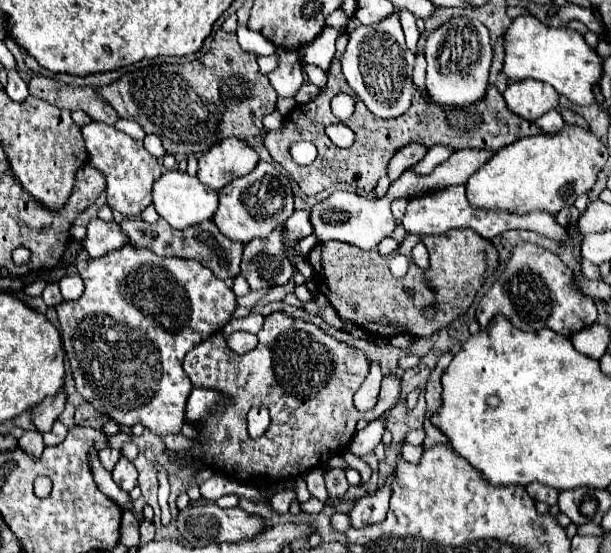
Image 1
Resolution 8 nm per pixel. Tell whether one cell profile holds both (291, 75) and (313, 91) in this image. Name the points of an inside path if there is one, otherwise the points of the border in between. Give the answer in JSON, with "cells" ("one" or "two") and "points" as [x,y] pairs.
{"cells":"two","points":[[294,98],[294,96],[298,93],[298,90],[300,90],[304,83]]}

